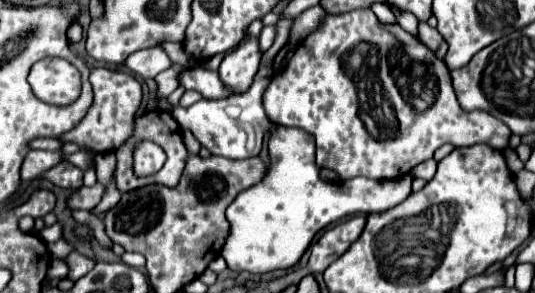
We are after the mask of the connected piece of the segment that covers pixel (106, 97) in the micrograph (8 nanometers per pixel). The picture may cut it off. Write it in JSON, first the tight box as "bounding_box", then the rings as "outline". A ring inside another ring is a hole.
{"bounding_box":[60,67,142,153],"outline":[[[96,67],[90,71],[90,83],[94,89],[94,101],[88,115],[72,129],[60,135],[60,141],[72,141],[94,153],[110,153],[122,147],[134,135],[134,119],[142,101],[142,87],[130,75],[122,71],[112,71],[106,67]]]}

